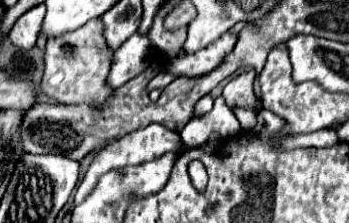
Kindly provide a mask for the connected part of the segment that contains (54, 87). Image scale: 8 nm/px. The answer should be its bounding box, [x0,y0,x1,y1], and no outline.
[40,18,112,103]

